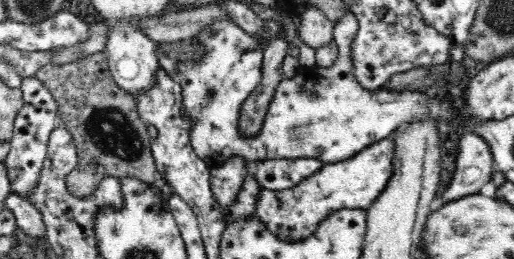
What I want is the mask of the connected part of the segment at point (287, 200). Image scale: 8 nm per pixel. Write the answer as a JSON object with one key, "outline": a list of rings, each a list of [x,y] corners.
{"outline":[[[389,136],[365,147],[343,162],[323,164],[314,175],[304,179],[295,187],[286,190],[263,189],[259,194],[255,216],[284,242],[307,239],[317,231],[318,224],[336,211],[370,208],[370,205],[388,187],[394,175],[394,156],[395,141],[393,136]]]}

